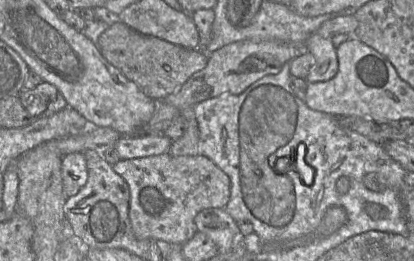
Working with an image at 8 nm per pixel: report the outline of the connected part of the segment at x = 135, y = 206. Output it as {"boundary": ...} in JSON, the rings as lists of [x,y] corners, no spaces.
{"boundary":[[[161,155],[119,160],[113,170],[128,184],[129,219],[138,239],[183,245],[198,231],[195,216],[204,209],[225,209],[231,194],[229,177],[209,158],[202,155]]]}

